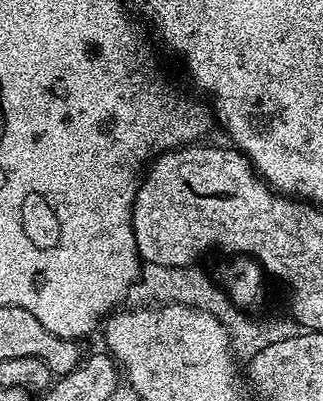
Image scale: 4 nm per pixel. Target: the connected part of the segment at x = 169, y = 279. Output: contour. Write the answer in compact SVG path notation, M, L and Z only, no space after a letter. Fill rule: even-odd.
M131 222L128 236L134 238L134 274L132 284L127 284L124 293L118 294L115 302L105 305L105 315L122 318L122 314L158 314L158 310L194 310L194 314L206 314L222 326L226 334L226 350L230 353L230 366L240 372L249 365L258 352L268 348L292 333L295 333L295 321L288 314L270 320L256 320L239 306L235 305L227 293L218 287L199 269L184 262L154 262L142 257L142 246L138 246L136 224Z

